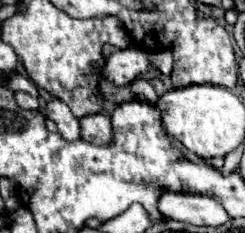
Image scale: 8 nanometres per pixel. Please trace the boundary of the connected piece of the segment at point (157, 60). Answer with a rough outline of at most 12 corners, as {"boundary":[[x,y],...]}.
{"boundary":[[168,49],[150,53],[152,65],[164,75],[172,73]]}

